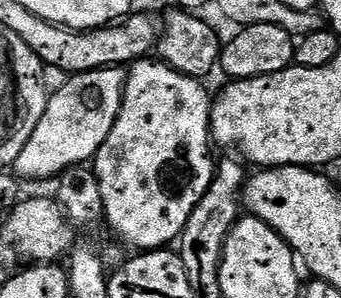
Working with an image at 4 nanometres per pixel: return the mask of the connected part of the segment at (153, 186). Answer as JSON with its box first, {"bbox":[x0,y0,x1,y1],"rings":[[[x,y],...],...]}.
{"bbox":[92,56,216,252],"rings":[[[154,56],[141,58],[139,62],[133,63],[126,74],[126,87],[122,97],[122,107],[116,116],[116,124],[112,124],[112,132],[108,132],[108,140],[99,148],[98,153],[92,159],[94,175],[100,180],[100,196],[102,197],[102,209],[105,221],[110,221],[110,226],[130,246],[135,246],[135,251],[149,252],[161,250],[177,243],[181,239],[184,228],[188,224],[188,216],[192,216],[192,208],[200,204],[204,192],[214,179],[216,169],[216,158],[210,155],[212,151],[212,135],[210,133],[210,108],[212,105],[212,94],[205,90],[203,83],[196,78],[189,78],[180,72],[176,72],[168,63]]]}

